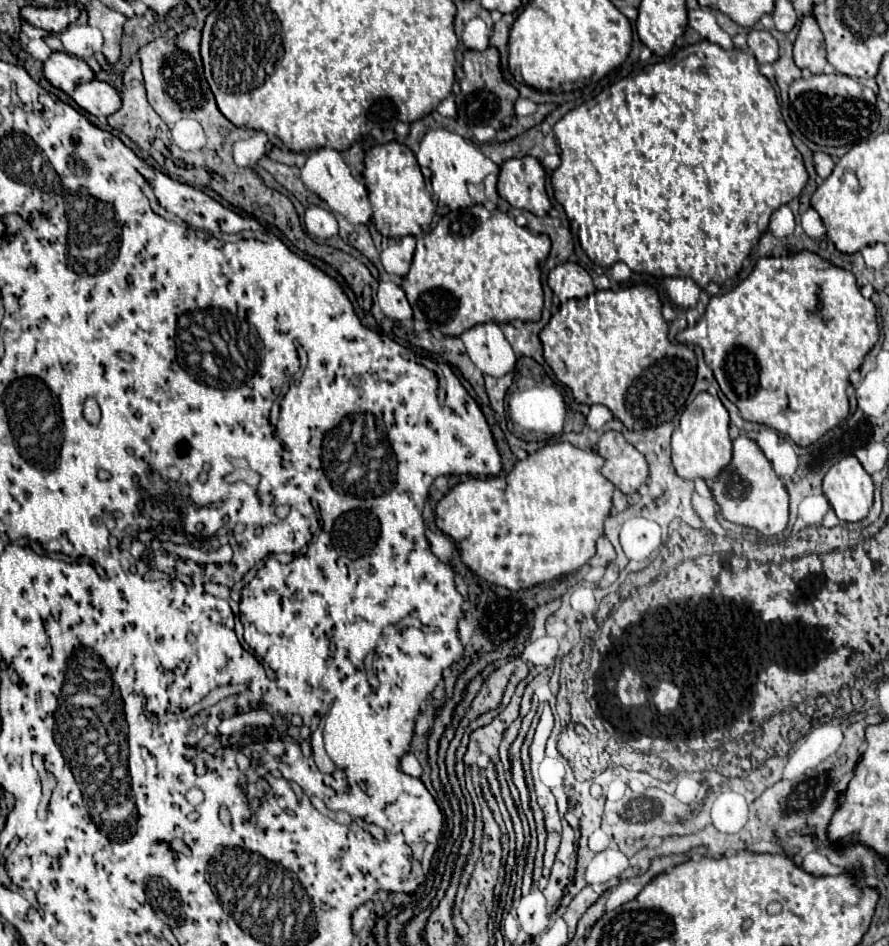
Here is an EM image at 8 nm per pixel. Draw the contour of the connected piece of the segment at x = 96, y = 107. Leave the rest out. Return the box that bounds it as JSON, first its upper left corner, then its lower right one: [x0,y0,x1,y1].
[72,79,122,117]

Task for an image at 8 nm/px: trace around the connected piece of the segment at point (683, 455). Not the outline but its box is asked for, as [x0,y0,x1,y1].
[672,393,732,479]

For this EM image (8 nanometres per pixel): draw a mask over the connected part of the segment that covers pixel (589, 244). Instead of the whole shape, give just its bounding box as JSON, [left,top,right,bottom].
[552,41,808,289]

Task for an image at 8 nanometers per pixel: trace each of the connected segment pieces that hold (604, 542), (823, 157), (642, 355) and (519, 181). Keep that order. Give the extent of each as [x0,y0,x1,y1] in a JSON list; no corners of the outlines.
[[590,537,616,565],[813,153,834,179],[540,284,696,431],[498,157,550,215]]

